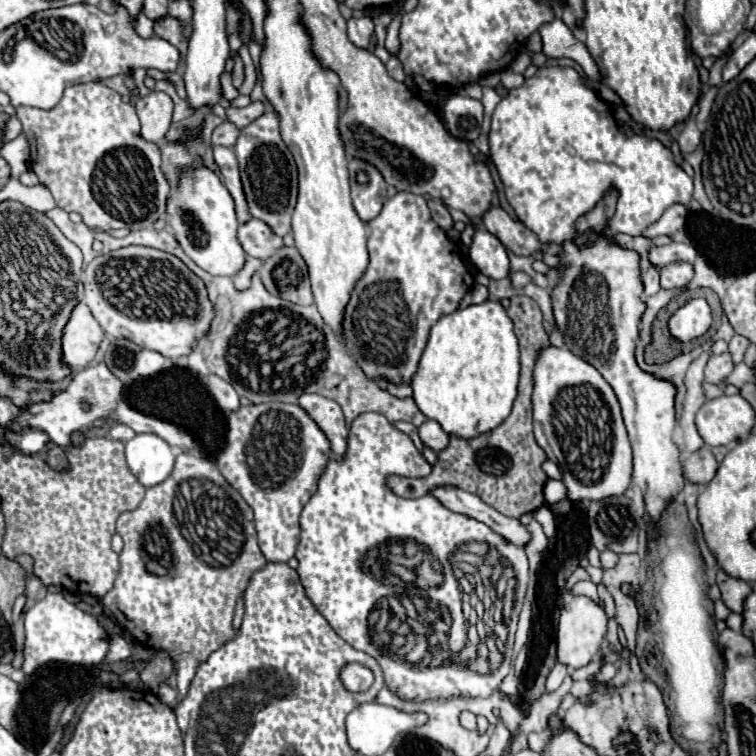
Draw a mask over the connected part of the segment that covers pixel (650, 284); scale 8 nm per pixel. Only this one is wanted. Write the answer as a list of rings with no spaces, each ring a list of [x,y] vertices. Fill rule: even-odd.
[[[648,257],[642,259],[642,279],[644,279],[644,293],[646,295],[656,295],[660,291],[660,271],[656,267],[652,267],[652,263],[648,261]]]

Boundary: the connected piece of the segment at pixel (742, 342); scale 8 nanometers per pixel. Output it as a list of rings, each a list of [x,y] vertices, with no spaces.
[[[734,335],[734,337],[732,337],[732,341],[728,343],[728,347],[730,347],[730,355],[732,355],[734,365],[742,363],[742,357],[744,357],[744,351],[746,351],[748,343],[750,343],[750,341],[748,341],[746,337],[740,337],[740,335]]]

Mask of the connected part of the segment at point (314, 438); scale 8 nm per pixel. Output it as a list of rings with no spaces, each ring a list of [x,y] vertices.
[[[290,403],[242,405],[226,415],[226,445],[216,455],[216,463],[224,479],[242,495],[256,517],[258,545],[268,561],[290,561],[300,543],[302,507],[318,489],[318,479],[330,461],[330,441],[314,419],[300,407]]]

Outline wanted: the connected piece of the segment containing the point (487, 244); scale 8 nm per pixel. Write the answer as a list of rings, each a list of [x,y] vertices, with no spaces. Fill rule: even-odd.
[[[478,229],[470,247],[470,259],[490,279],[504,279],[510,273],[510,259],[506,247],[486,229]]]

